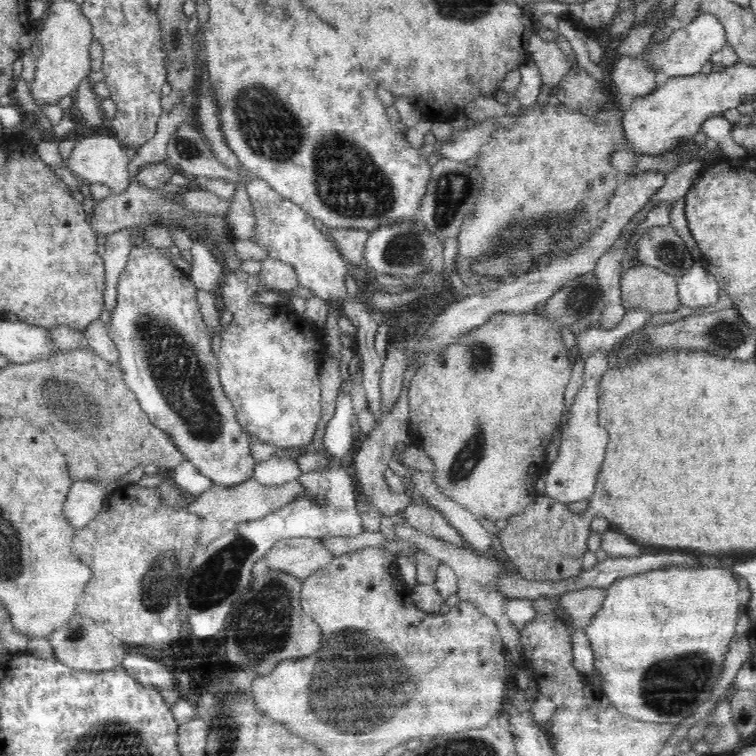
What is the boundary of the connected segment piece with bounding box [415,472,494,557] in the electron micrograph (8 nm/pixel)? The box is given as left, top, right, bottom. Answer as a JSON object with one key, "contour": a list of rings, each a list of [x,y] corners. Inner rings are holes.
{"contour":[[[418,472],[415,483],[418,490],[426,495],[430,506],[434,507],[468,542],[469,549],[478,556],[486,557],[492,550],[494,530],[482,524],[468,509],[442,496],[427,473]]]}

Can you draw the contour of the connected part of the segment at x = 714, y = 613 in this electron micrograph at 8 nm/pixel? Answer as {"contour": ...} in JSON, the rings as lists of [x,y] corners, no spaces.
{"contour":[[[672,567],[619,578],[605,588],[602,604],[584,630],[594,652],[595,672],[600,676],[596,682],[596,694],[602,696],[605,706],[614,706],[616,711],[612,712],[634,721],[659,725],[674,725],[691,716],[706,700],[722,670],[722,660],[738,616],[736,586],[734,576],[721,568],[692,572]]]}

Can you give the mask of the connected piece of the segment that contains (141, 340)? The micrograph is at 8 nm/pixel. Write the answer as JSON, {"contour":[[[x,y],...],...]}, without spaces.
{"contour":[[[143,233],[140,235],[140,240],[133,244],[132,250],[127,258],[126,266],[118,272],[118,278],[115,279],[117,289],[117,306],[111,315],[110,322],[106,325],[108,328],[108,335],[110,340],[116,345],[120,352],[120,365],[126,371],[126,382],[129,382],[130,388],[141,405],[141,409],[149,415],[149,419],[160,428],[165,428],[166,431],[171,432],[176,440],[178,447],[185,454],[188,461],[193,462],[196,468],[204,475],[212,480],[214,485],[224,488],[232,488],[236,485],[241,485],[249,478],[254,477],[256,461],[252,458],[250,453],[250,437],[241,428],[234,416],[234,407],[230,405],[226,393],[222,392],[222,385],[219,384],[218,370],[219,363],[212,350],[212,339],[207,334],[206,326],[203,325],[202,306],[198,303],[199,289],[193,283],[191,275],[186,274],[184,270],[178,268],[172,260],[170,249],[156,248],[143,238]]]}

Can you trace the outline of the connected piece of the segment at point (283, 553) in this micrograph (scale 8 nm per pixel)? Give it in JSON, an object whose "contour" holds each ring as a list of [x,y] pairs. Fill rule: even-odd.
{"contour":[[[287,538],[268,548],[260,567],[294,576],[303,584],[308,576],[333,557],[319,539]]]}

